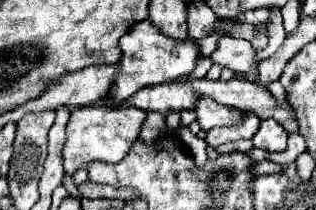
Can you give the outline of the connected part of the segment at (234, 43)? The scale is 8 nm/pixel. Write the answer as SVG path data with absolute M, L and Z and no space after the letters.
M225 35L219 39L217 51L211 55L211 59L213 63L229 67L235 73L249 73L251 67L255 65L255 55L257 51L251 47L249 41Z

